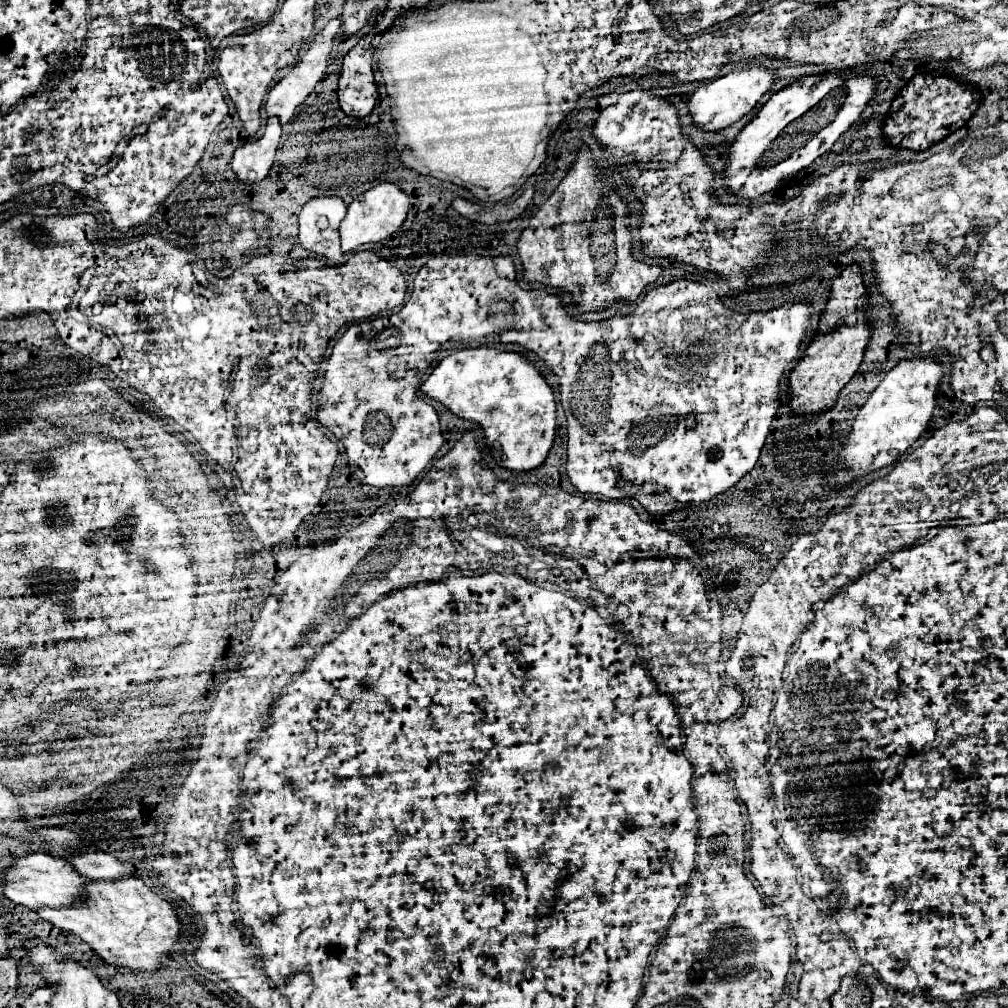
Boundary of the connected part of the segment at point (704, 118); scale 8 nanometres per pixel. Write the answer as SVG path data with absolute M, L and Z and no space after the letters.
M755 64L741 70L733 70L709 84L701 84L689 98L689 112L693 116L693 124L703 130L721 130L731 126L733 122L749 114L765 94L769 94L775 84L775 74L777 70Z

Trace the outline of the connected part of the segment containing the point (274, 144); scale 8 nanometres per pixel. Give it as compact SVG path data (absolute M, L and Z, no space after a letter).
M277 116L267 119L267 129L261 138L245 140L233 154L233 172L243 182L259 182L267 176L275 162L275 150L281 144L281 124Z

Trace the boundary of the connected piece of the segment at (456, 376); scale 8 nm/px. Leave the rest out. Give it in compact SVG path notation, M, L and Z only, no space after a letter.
M487 346L457 350L435 366L421 390L445 404L453 414L481 424L499 466L515 472L531 470L547 458L553 446L555 392L537 366L519 352L497 352Z

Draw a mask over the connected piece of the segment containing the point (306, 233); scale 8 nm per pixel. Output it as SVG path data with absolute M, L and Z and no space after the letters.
M339 196L311 198L299 214L299 242L305 250L339 264L343 250L339 242L339 224L347 204Z

